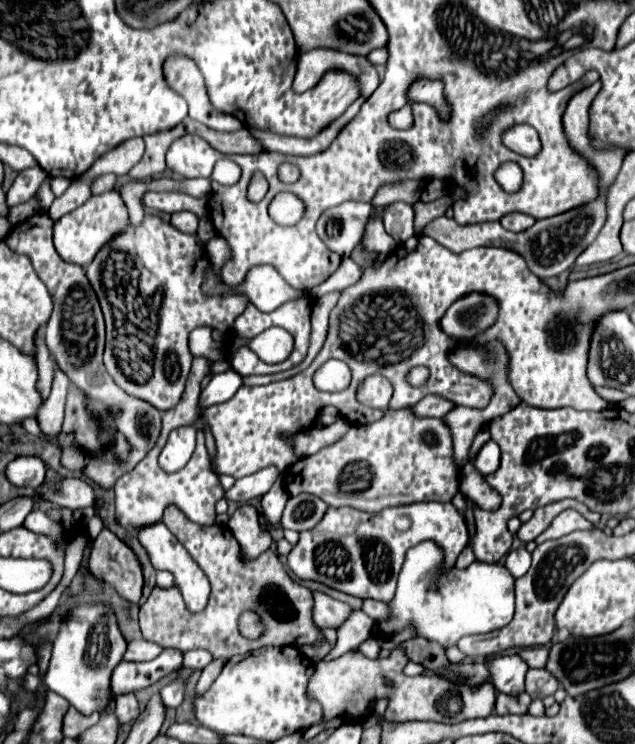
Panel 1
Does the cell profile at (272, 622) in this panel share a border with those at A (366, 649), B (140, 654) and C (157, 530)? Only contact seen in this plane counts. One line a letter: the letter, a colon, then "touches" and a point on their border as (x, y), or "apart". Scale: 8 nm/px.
A: apart
B: touches (153, 642)
C: touches (197, 566)

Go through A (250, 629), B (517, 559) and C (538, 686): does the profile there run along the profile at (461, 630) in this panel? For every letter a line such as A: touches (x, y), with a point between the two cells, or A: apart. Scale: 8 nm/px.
A: apart
B: touches (509, 571)
C: apart

